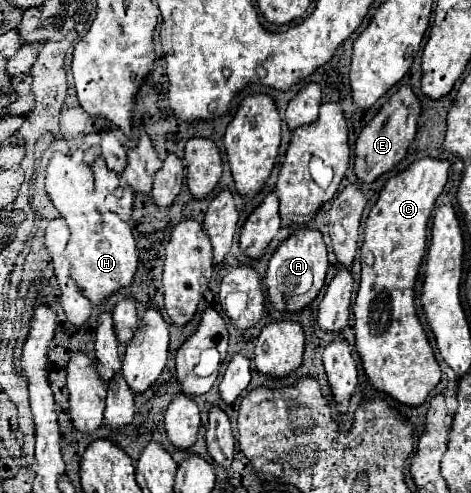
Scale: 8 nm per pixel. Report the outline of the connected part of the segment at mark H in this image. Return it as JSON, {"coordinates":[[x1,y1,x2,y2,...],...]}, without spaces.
{"coordinates":[[53,152,45,174,45,190,71,230,67,252,73,266,73,278,91,304,99,304,111,292,127,286,133,280,139,258,131,226,115,212,103,212,93,204,93,172,89,164,75,162,71,154]]}

